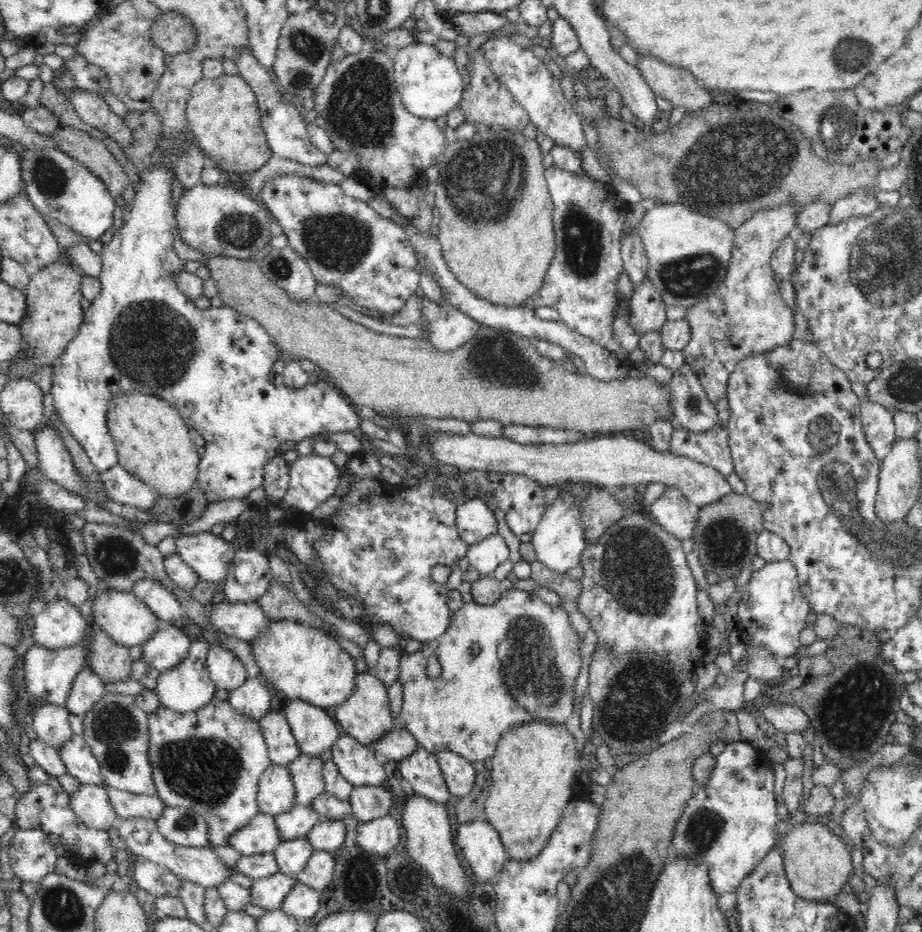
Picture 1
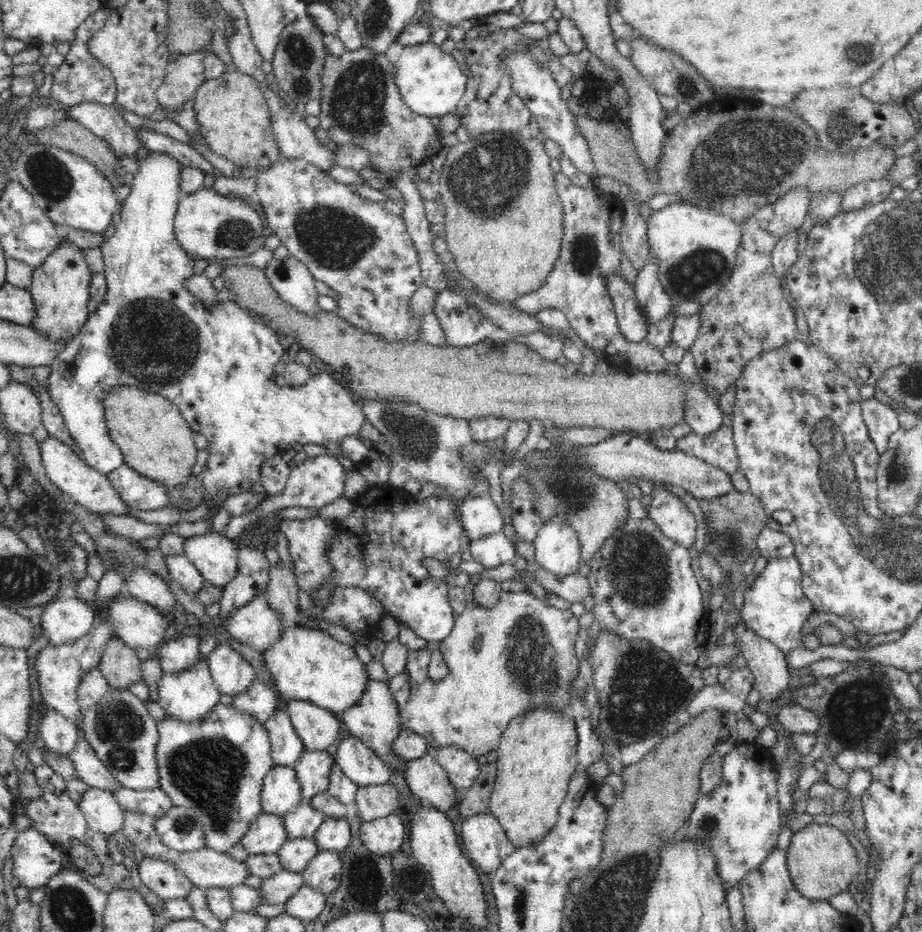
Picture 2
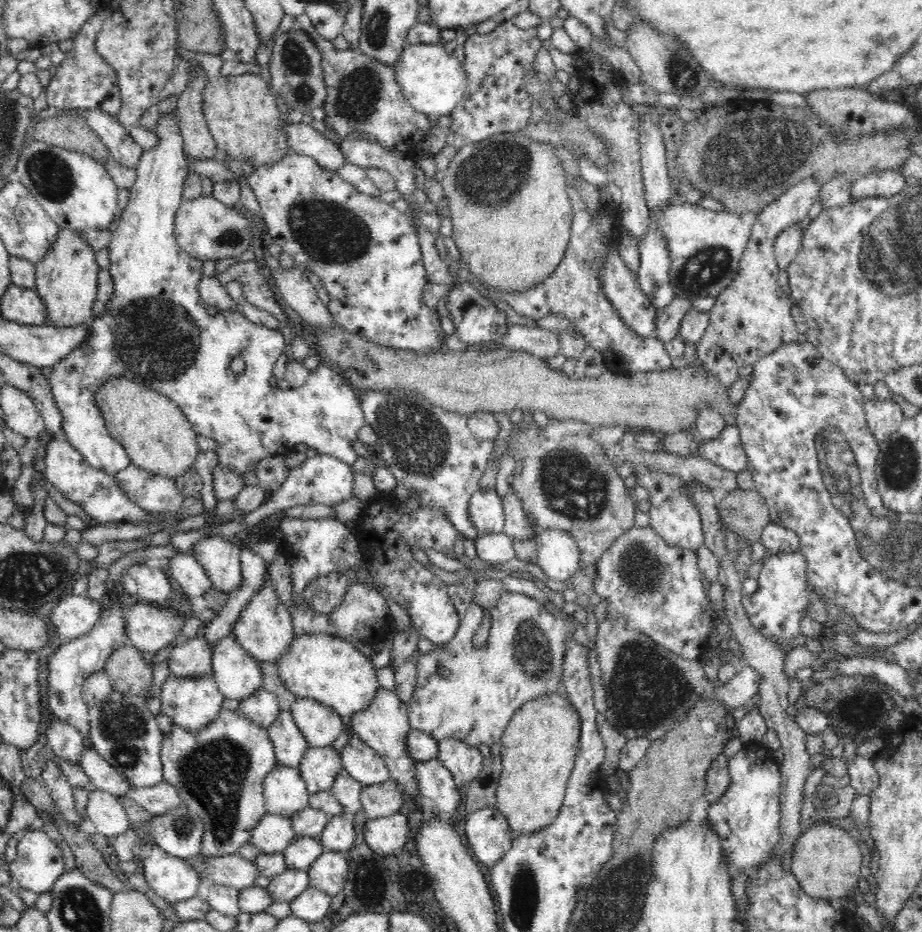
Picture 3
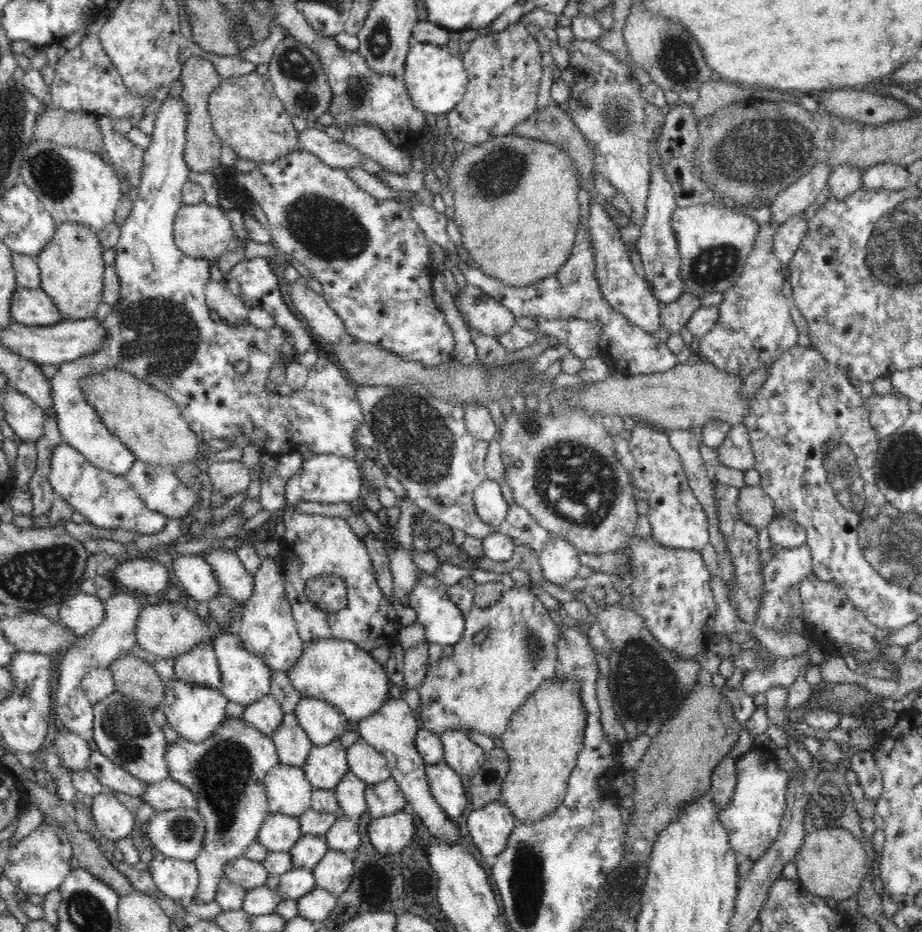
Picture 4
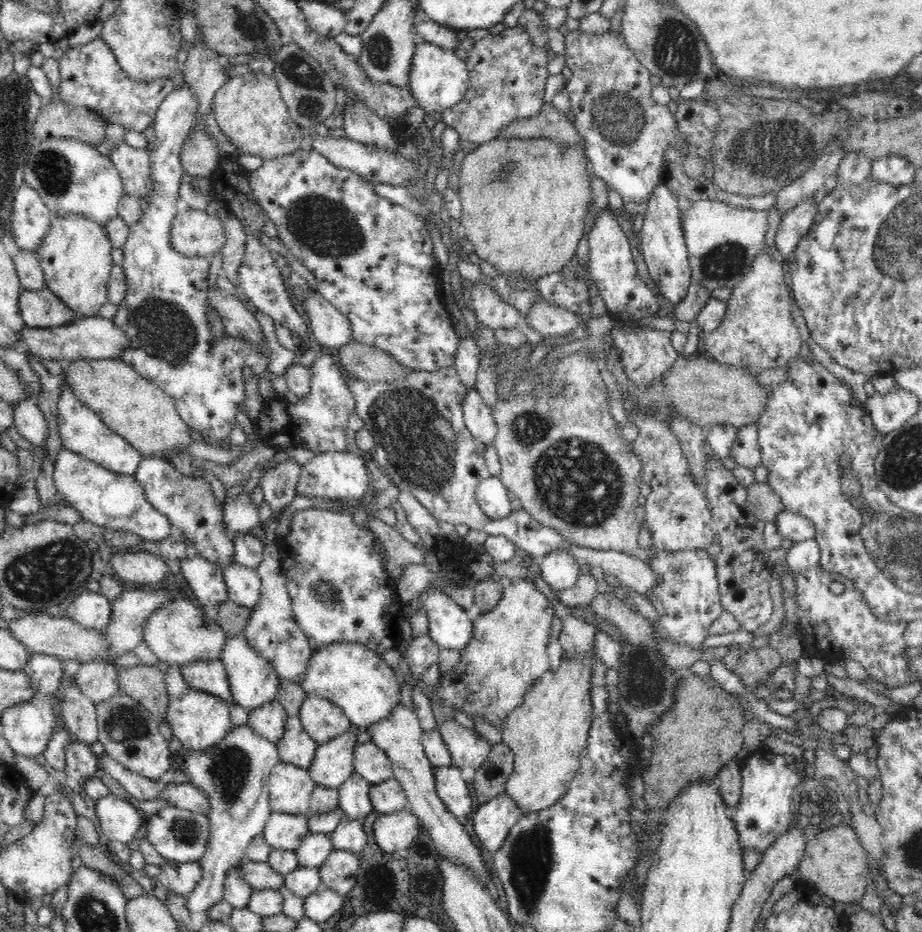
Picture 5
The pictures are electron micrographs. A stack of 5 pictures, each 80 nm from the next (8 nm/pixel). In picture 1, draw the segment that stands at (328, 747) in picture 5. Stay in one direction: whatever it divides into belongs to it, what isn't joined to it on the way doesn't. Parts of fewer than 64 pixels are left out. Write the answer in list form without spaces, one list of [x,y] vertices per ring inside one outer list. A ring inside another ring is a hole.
[[[301,753],[286,767],[294,781],[295,804],[311,806],[312,801],[325,791],[322,759],[319,755]]]

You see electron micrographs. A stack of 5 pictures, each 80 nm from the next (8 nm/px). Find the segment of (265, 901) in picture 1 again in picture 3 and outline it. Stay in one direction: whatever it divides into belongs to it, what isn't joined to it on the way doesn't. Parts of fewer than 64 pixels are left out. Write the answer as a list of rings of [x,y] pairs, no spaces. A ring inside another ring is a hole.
[[[288,869],[286,872],[271,877],[265,889],[270,893],[273,902],[290,902],[308,887],[308,872]]]

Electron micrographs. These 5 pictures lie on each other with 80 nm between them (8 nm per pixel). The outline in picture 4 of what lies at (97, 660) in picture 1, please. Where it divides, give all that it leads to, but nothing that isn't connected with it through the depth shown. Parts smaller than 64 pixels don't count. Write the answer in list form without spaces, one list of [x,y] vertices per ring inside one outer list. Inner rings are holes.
[[[130,651],[109,667],[113,674],[115,690],[124,696],[138,699],[153,710],[162,707],[164,702],[164,685],[152,664],[137,658]]]

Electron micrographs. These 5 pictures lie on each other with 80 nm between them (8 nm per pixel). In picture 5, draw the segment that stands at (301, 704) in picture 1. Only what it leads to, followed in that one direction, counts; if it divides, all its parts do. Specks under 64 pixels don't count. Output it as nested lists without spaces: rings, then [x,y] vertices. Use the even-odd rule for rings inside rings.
[[[308,695],[300,705],[299,718],[306,733],[318,744],[348,732],[352,726],[340,706],[314,695]]]

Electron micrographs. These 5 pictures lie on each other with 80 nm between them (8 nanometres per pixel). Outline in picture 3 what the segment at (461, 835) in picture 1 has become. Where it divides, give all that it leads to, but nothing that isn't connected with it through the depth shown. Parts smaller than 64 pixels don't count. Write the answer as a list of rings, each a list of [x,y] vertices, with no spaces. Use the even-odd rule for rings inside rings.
[[[494,807],[476,810],[465,818],[465,834],[479,864],[492,870],[512,848],[514,838],[508,819]]]

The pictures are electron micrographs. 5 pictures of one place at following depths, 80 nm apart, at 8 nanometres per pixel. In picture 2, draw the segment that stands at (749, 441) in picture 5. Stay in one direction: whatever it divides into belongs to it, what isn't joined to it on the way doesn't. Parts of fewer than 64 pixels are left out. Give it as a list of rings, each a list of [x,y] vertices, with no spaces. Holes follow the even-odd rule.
[[[724,424],[707,435],[688,433],[680,439],[679,449],[728,473],[738,471],[739,460],[734,446],[733,428],[730,425]]]

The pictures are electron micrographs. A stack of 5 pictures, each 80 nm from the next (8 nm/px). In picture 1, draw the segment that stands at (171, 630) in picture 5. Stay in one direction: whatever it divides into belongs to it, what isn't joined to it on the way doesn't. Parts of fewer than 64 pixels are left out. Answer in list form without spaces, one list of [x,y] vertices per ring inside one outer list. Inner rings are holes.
[[[110,589],[97,595],[92,600],[92,618],[101,631],[117,644],[128,648],[145,644],[162,624],[150,608],[130,591]]]

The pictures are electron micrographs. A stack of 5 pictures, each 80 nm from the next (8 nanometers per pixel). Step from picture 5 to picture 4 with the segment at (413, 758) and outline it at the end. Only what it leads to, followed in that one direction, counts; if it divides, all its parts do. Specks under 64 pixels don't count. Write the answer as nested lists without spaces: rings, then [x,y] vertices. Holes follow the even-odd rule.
[[[389,696],[385,698],[380,710],[376,710],[375,716],[362,721],[359,724],[358,732],[363,741],[373,746],[388,761],[388,768],[391,777],[398,783],[400,790],[405,794],[408,804],[412,810],[420,816],[430,834],[446,843],[456,843],[462,845],[462,835],[458,831],[458,826],[447,817],[441,809],[440,803],[432,796],[428,781],[425,780],[424,767],[425,760],[416,750],[414,742],[415,736],[420,730],[412,708],[404,699]]]

